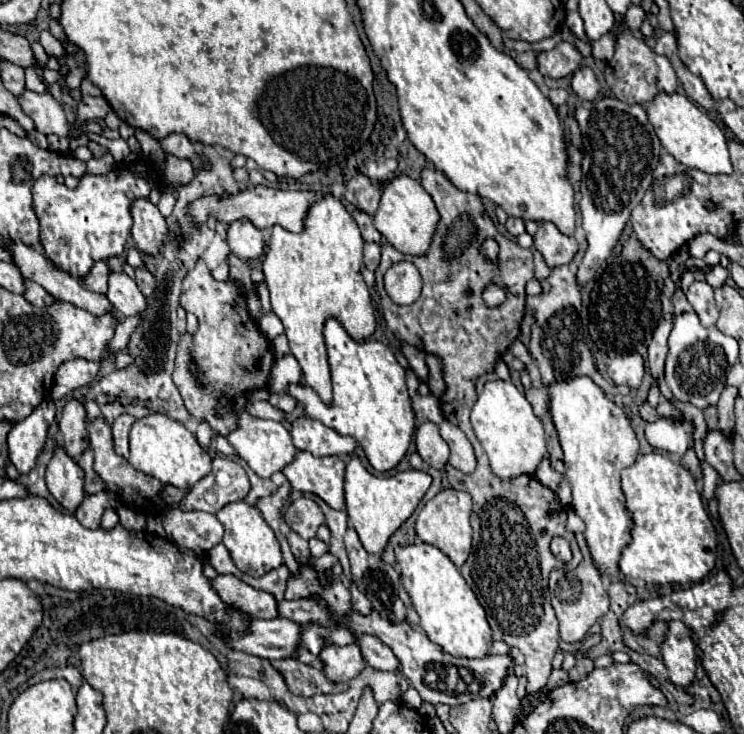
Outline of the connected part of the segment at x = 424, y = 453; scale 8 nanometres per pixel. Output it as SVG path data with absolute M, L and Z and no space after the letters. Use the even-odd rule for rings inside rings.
M423 422L415 432L415 444L417 444L417 452L429 466L433 466L437 470L445 468L445 464L449 460L449 446L441 438L437 424Z

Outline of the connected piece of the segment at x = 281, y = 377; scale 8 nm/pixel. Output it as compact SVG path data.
M293 354L277 358L273 368L271 368L271 376L267 382L267 390L275 392L275 394L285 394L287 392L287 384L289 382L299 382L301 380L301 370L297 360L293 358Z

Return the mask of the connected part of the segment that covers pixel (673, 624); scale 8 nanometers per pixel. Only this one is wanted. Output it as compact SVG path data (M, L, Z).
M671 620L659 648L669 680L677 686L687 686L695 678L695 642L689 628L683 622Z

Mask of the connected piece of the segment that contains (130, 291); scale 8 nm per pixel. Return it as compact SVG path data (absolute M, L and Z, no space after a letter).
M119 272L119 274L111 274L109 276L109 290L107 290L107 298L113 302L115 310L123 316L137 316L145 310L147 302L145 296L141 294L141 290L137 288L135 280L129 278L127 274Z

